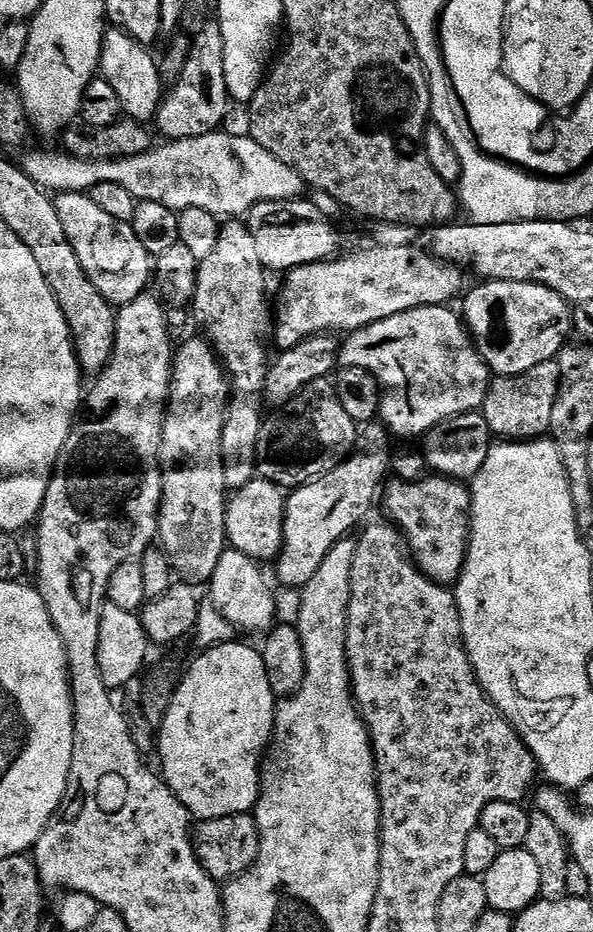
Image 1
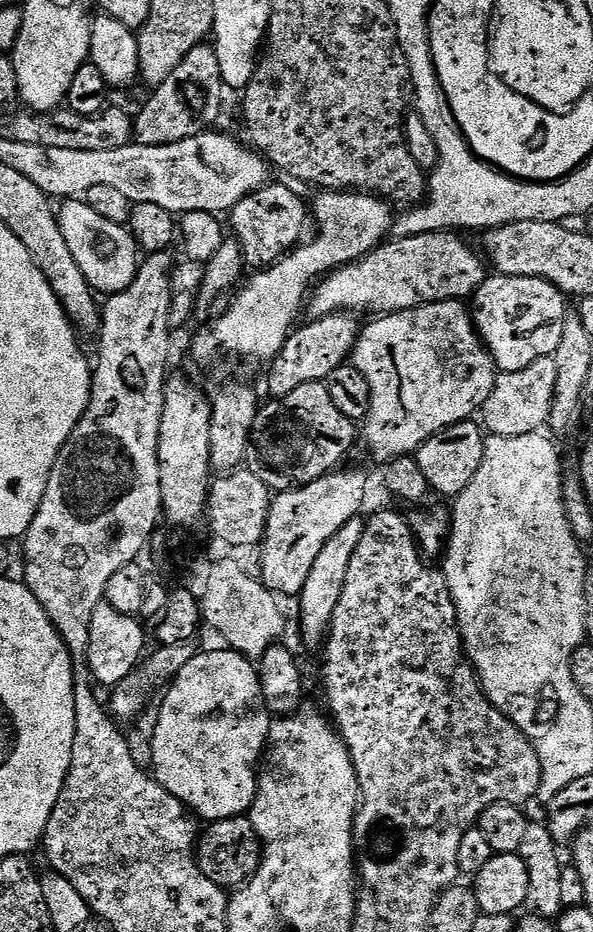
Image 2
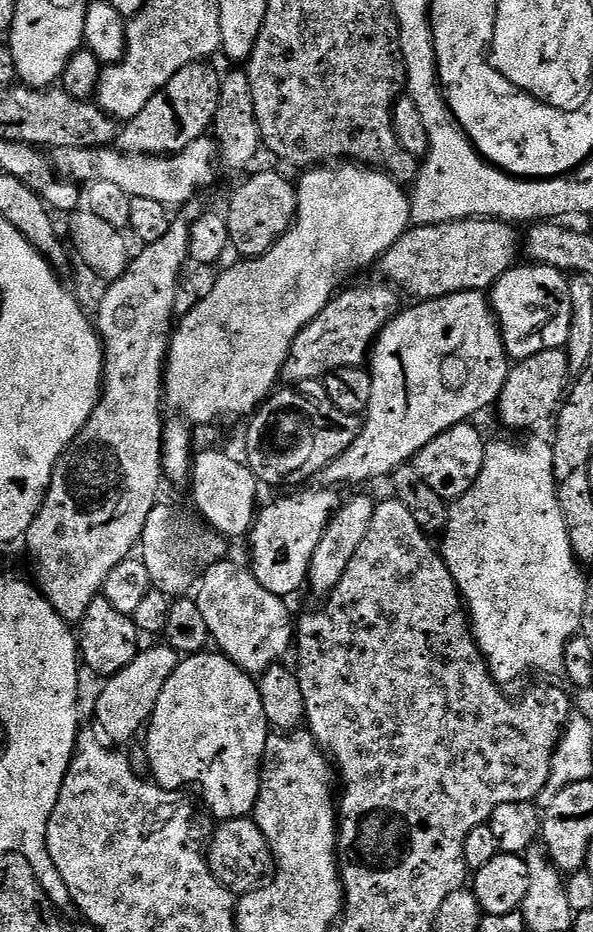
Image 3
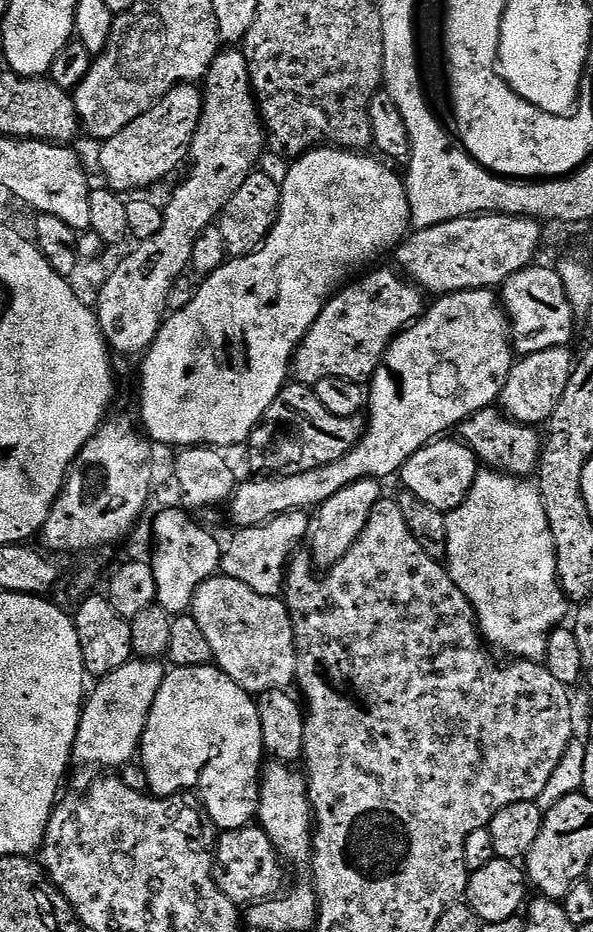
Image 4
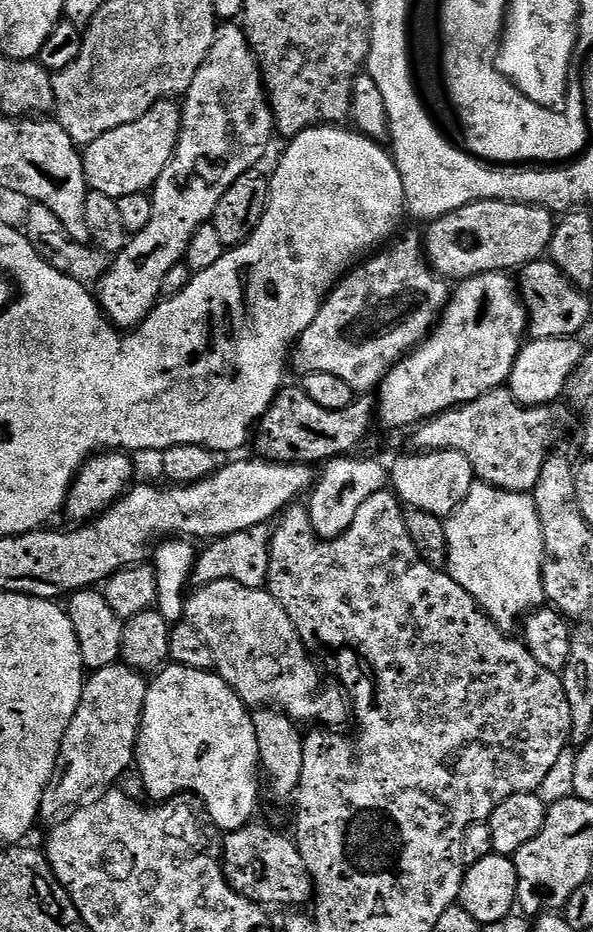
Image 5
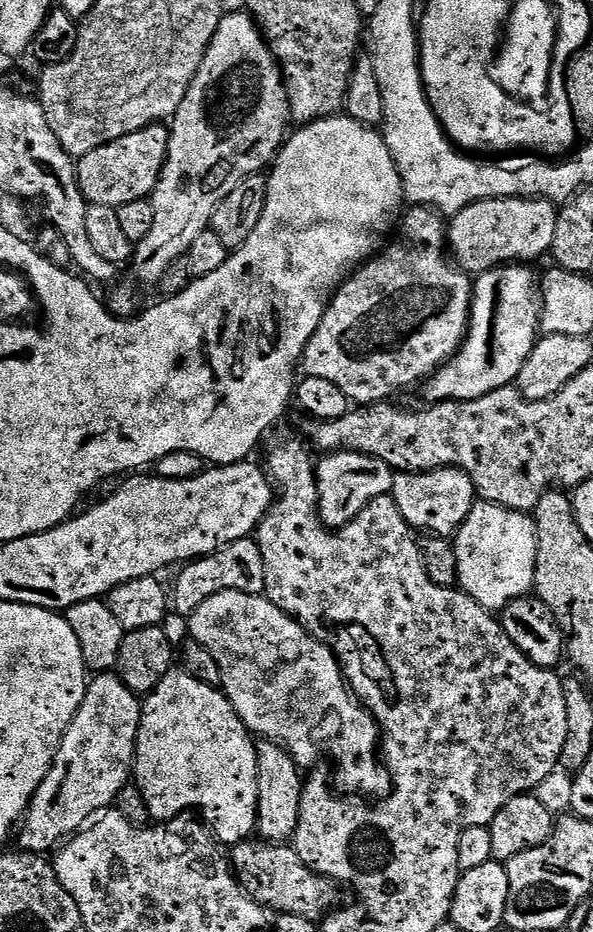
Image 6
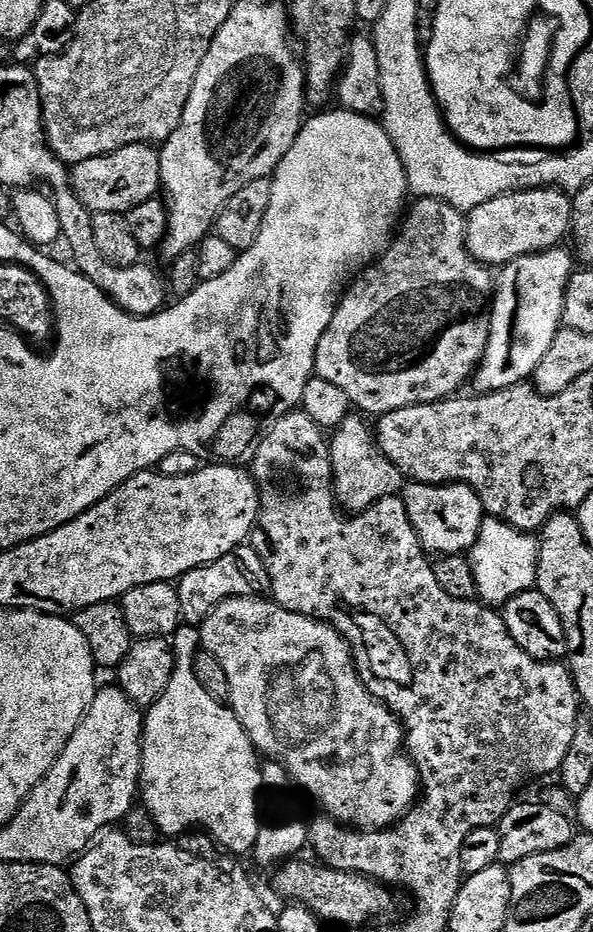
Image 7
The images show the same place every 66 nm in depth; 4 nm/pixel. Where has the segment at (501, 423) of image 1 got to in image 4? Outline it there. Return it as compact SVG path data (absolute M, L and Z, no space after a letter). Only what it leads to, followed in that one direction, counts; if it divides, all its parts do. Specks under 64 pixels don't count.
M565 346L520 356L513 363L504 383L504 389L500 392L499 403L503 411L519 424L540 426L551 420L554 410L558 410L562 402L562 394L566 394L566 386L572 377L574 355L572 356L570 349L571 347Z

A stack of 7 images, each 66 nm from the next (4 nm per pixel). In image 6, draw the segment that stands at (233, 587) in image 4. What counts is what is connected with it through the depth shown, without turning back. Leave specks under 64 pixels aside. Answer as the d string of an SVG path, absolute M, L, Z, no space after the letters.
M238 590L214 594L202 602L202 606L198 606L198 610L190 617L191 634L195 643L214 654L222 691L253 737L261 741L264 739L264 742L275 742L287 750L304 770L308 770L323 754L324 748L332 744L332 752L336 755L336 776L346 791L361 792L364 796L384 796L391 790L392 784L394 788L393 773L378 755L382 729L371 710L364 706L361 697L350 687L337 653L332 653L316 637L319 635L287 616L267 595L255 596Z

